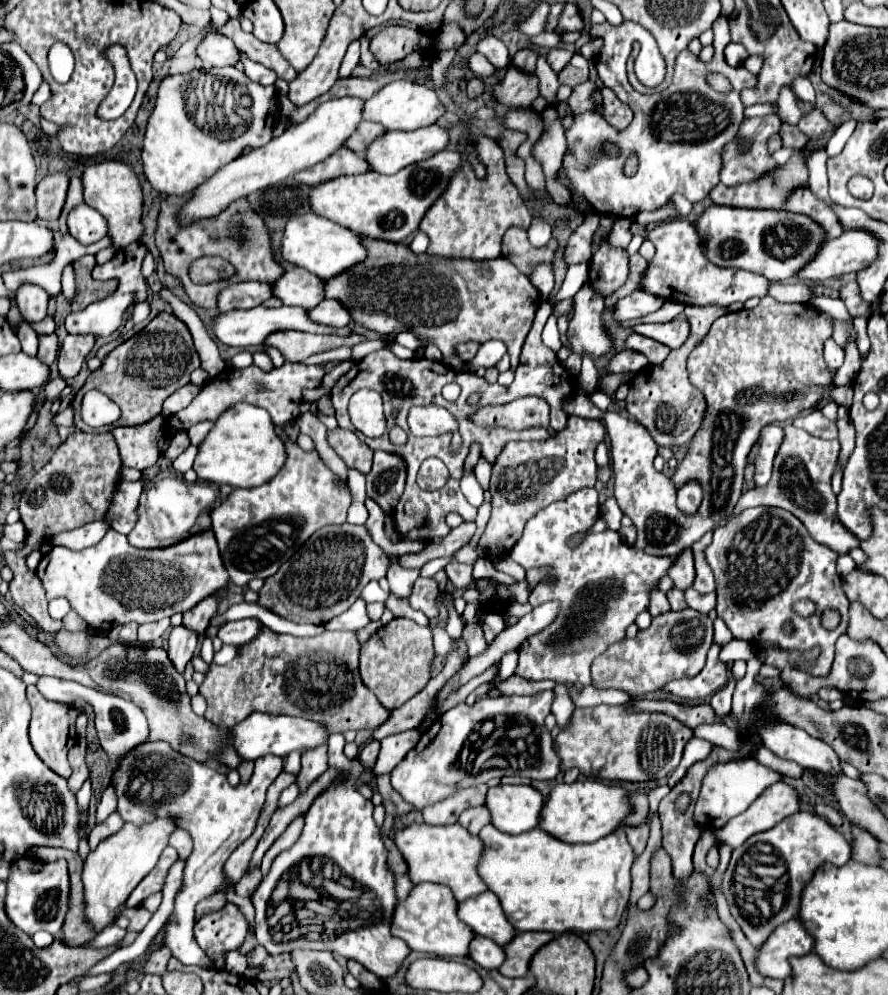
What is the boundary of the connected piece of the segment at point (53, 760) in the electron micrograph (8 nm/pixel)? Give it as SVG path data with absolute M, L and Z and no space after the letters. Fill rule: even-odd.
M27 688L27 698L33 708L33 718L29 724L29 738L33 744L33 750L55 774L59 774L61 778L69 778L71 768L67 766L67 750L75 744L75 718L79 714L79 710L75 710L69 704L45 700L37 692L37 688Z

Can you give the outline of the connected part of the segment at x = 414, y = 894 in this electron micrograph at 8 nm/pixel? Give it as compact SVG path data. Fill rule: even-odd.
M423 882L415 884L405 900L397 900L391 920L391 936L405 940L407 946L415 952L451 958L467 956L467 946L475 934L457 918L457 900L453 898L451 890L447 890L447 886Z

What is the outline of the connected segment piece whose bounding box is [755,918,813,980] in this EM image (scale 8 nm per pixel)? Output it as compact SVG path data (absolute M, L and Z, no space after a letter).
M799 920L777 926L755 954L755 968L765 978L787 978L789 956L805 956L813 950L813 938L803 930Z

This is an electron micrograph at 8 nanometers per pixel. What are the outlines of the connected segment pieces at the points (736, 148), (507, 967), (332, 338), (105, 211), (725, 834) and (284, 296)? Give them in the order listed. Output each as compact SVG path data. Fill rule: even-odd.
M775 114L763 116L763 118L745 118L739 124L737 136L731 142L727 142L727 146L723 148L723 154L721 154L721 158L723 158L721 180L725 186L749 182L749 180L757 178L759 174L765 174L767 170L775 168L775 160L771 158L771 154L767 154L767 136L777 132L779 126L781 126L781 120Z
M517 932L515 938L507 946L503 946L505 962L497 970L509 978L525 976L529 972L529 960L533 958L535 950L551 940L553 934L547 932Z
M279 330L267 336L265 344L277 348L287 362L301 362L313 354L333 350L339 346L353 346L359 344L361 336L347 336L339 338L335 334L307 334L307 332L295 332L295 330Z
M105 160L105 162L87 166L81 180L83 180L83 200L87 206L97 210L107 220L107 226L109 226L107 236L111 238L113 248L121 250L123 246L141 240L141 234L143 234L143 224L141 224L143 192L141 192L135 172L123 162Z
M775 782L775 784L767 786L767 790L763 790L763 794L761 794L745 812L741 812L739 816L731 818L725 826L715 828L713 834L715 834L715 838L717 838L717 844L727 844L727 846L731 846L731 848L737 848L737 846L741 846L749 836L753 836L753 834L757 834L757 832L761 832L761 830L767 830L767 828L771 828L771 826L775 826L777 822L781 822L781 820L787 818L789 814L795 814L797 810L799 810L799 796L797 796L797 792L795 792L791 786L787 786L785 782Z
M287 268L285 274L273 282L273 296L285 306L311 310L323 300L323 280L307 274L307 270Z

